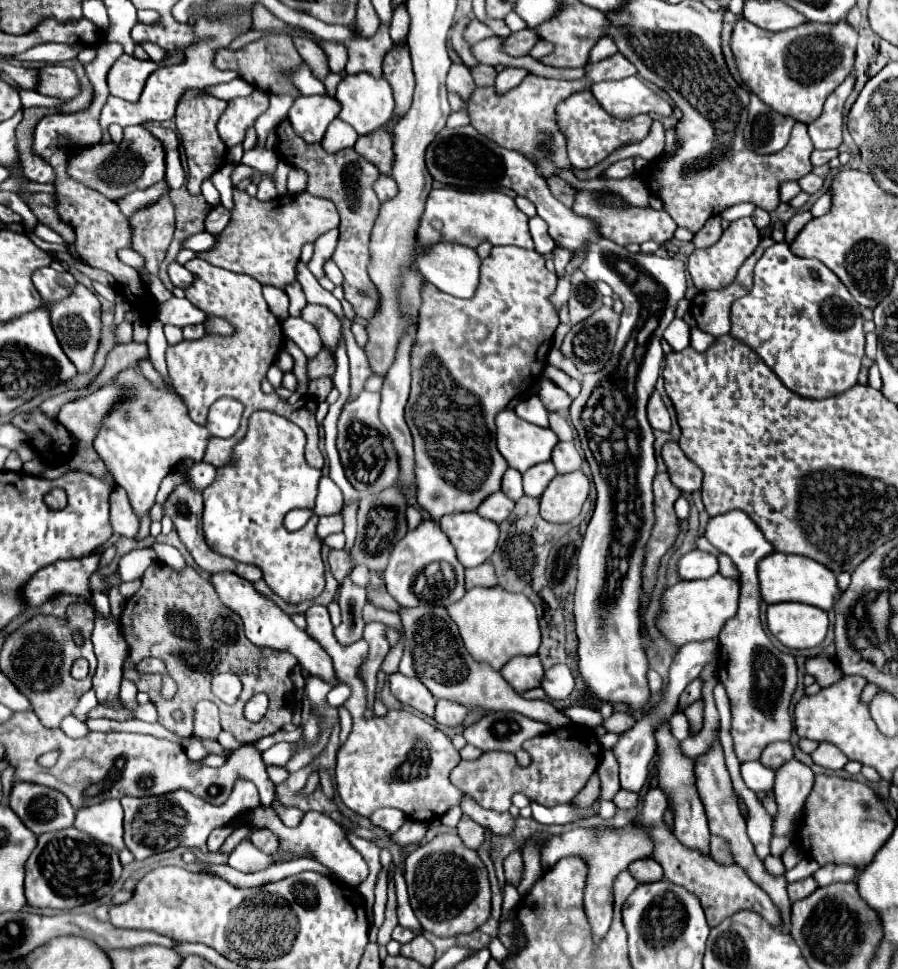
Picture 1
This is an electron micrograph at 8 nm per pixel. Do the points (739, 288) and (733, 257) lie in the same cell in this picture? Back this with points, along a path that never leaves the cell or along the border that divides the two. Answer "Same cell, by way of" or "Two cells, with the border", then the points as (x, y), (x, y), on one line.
Two cells, with the border (699, 292), (724, 289), (724, 287), (733, 283), (733, 280), (737, 278), (740, 267), (756, 250), (761, 238)

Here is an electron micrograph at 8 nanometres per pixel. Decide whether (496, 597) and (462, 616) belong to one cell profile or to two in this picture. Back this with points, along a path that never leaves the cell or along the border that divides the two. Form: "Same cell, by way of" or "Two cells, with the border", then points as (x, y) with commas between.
Same cell, by way of (482, 616)

